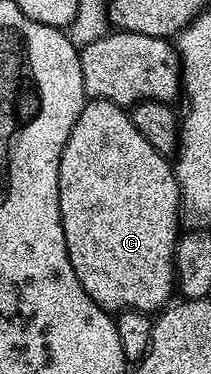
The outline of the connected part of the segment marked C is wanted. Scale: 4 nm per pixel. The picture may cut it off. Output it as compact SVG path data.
M98 99L84 104L69 139L63 144L59 206L69 263L73 263L81 287L85 287L93 303L112 315L118 315L124 309L151 315L172 300L171 292L174 294L177 289L175 243L181 236L179 184L172 162L158 153L137 127L133 127L130 112L124 106Z

